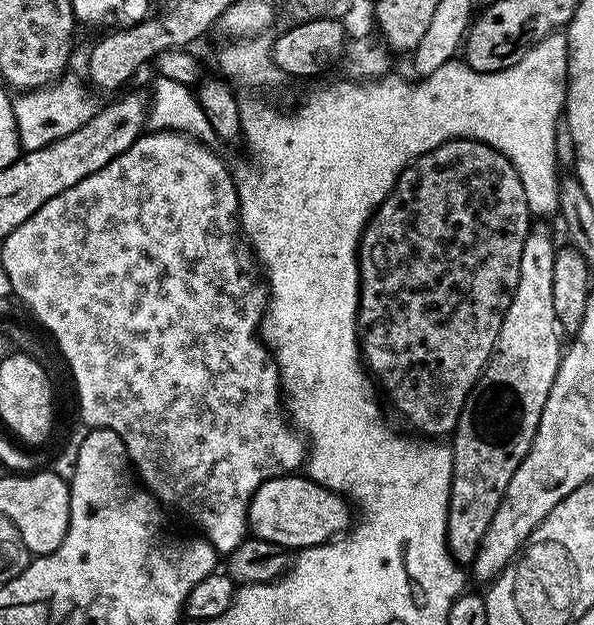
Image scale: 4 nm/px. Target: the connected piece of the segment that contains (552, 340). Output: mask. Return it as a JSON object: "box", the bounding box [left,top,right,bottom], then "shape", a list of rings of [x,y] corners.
{"box":[446,229,564,564],"shape":[[[531,229],[524,242],[524,252],[520,254],[520,280],[516,284],[512,304],[504,316],[494,357],[486,365],[472,397],[467,401],[466,409],[458,419],[458,429],[452,435],[454,482],[450,486],[446,543],[451,558],[459,564],[473,563],[480,540],[484,540],[484,532],[488,532],[488,524],[492,524],[496,508],[500,508],[500,500],[508,488],[508,482],[512,480],[516,468],[520,468],[524,456],[528,456],[538,431],[540,416],[544,412],[544,404],[548,400],[548,392],[552,392],[552,382],[556,380],[558,365],[562,362],[564,342],[558,339],[560,327],[552,300],[555,251],[556,243],[548,231]]]}

